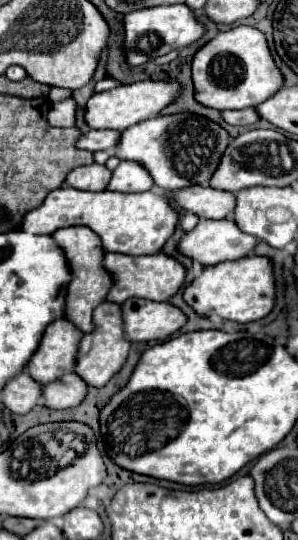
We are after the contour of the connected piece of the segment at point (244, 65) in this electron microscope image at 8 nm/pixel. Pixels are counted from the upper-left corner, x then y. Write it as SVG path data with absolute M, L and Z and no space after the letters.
M238 25L196 51L192 59L192 83L194 99L200 105L224 111L260 105L282 87L282 75L270 55L264 33L254 27Z

